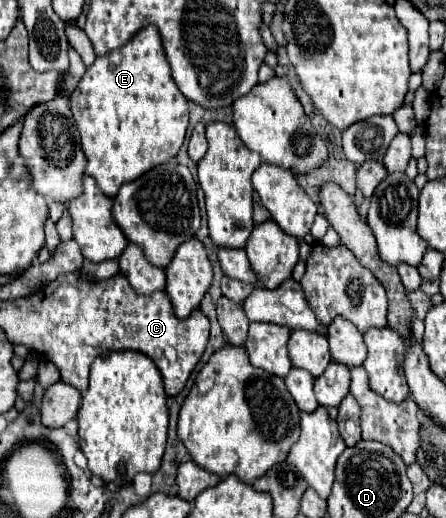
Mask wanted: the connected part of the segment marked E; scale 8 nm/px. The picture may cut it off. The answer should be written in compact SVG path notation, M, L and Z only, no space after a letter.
M147 26L137 32L125 46L99 56L95 64L87 68L79 86L71 94L71 110L81 134L81 148L87 156L85 174L93 176L99 188L111 198L119 192L121 184L137 180L143 172L177 156L179 148L185 142L189 106L187 98L179 92L177 84L171 78L171 68L163 52L159 30L155 26Z

